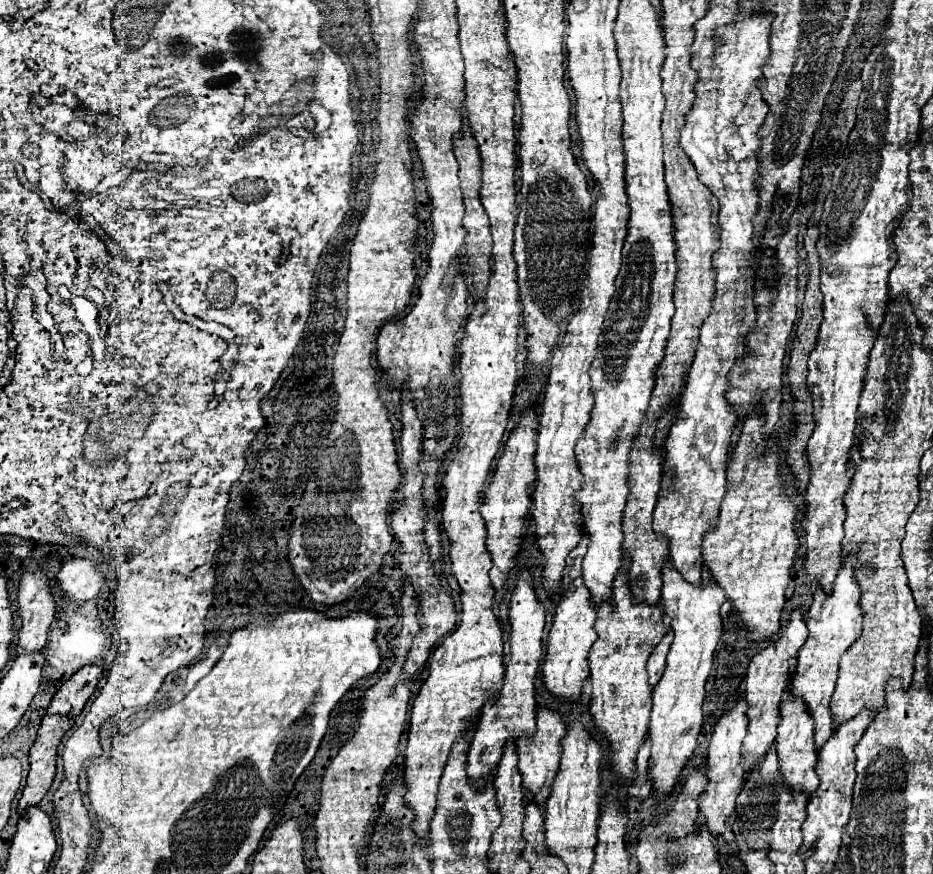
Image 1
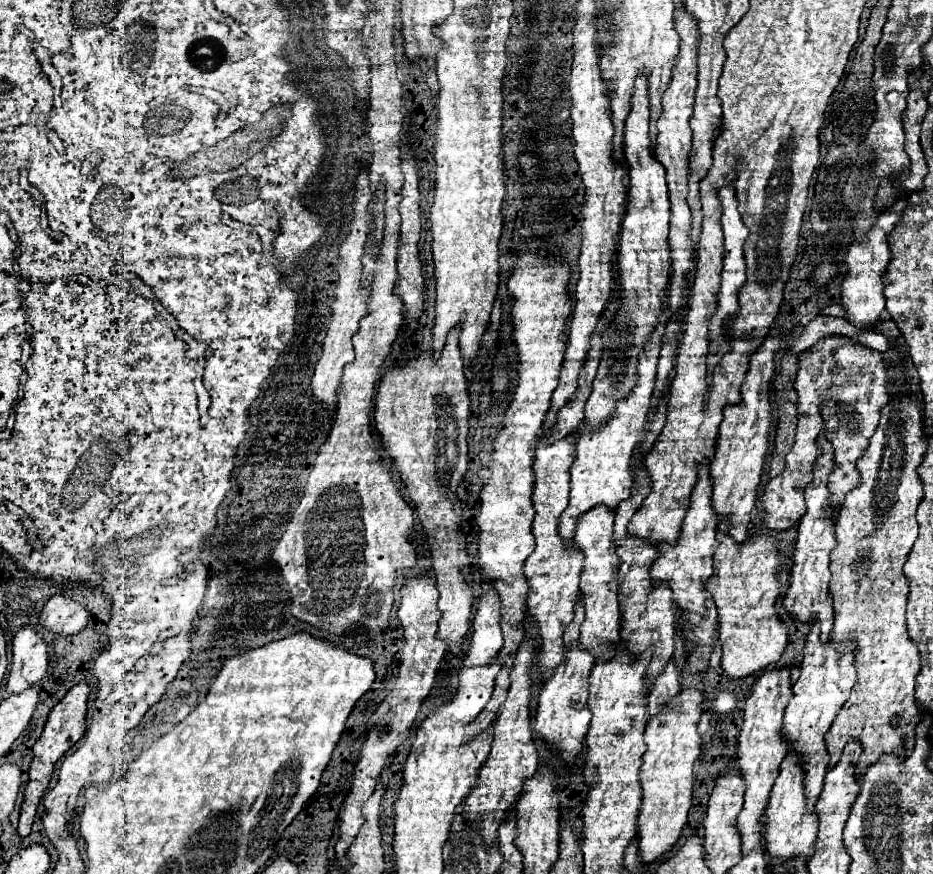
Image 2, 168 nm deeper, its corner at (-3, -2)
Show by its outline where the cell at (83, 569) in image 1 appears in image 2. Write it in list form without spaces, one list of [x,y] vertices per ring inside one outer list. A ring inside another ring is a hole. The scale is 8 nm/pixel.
[[[60,591],[46,601],[42,615],[40,615],[40,625],[44,625],[50,631],[56,631],[56,633],[74,635],[86,627],[88,615],[90,615],[90,611],[80,601],[76,601],[68,593]]]

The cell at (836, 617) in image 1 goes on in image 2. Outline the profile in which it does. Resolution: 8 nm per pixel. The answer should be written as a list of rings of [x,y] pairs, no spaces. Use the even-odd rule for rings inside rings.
[[[818,623],[808,633],[804,651],[806,653],[800,663],[802,673],[792,687],[794,699],[788,703],[786,713],[784,713],[784,735],[786,735],[788,743],[796,749],[796,753],[800,753],[800,757],[804,759],[802,765],[804,765],[804,773],[806,773],[808,799],[812,801],[812,805],[816,805],[816,797],[820,795],[822,781],[824,781],[824,775],[826,775],[826,769],[830,763],[824,735],[856,683],[856,667],[854,667],[854,657],[852,657],[850,645],[836,643],[832,637],[826,643],[820,641],[820,625]]]

